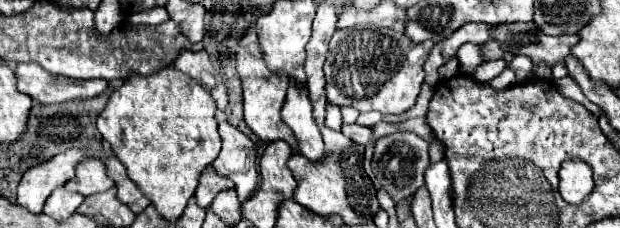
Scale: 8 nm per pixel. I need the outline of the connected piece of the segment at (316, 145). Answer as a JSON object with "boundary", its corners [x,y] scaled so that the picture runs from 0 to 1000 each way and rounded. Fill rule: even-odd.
{"boundary":[[[473,342],[466,351],[466,395],[463,395],[460,465],[456,465],[456,535],[469,553],[482,623],[485,684],[505,711],[515,711],[524,693],[518,579],[505,526],[505,474],[495,430],[495,395],[482,377],[479,360],[473,360]]]}

